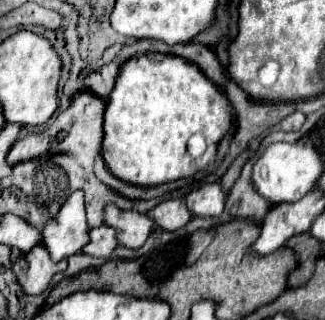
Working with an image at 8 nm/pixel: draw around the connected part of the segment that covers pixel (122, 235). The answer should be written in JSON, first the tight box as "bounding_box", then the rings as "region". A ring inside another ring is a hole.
{"bounding_box":[103,203,155,249],"region":[[[111,203],[103,209],[103,225],[111,227],[115,231],[117,243],[129,249],[139,249],[155,227],[147,215],[137,211],[123,211]]]}

